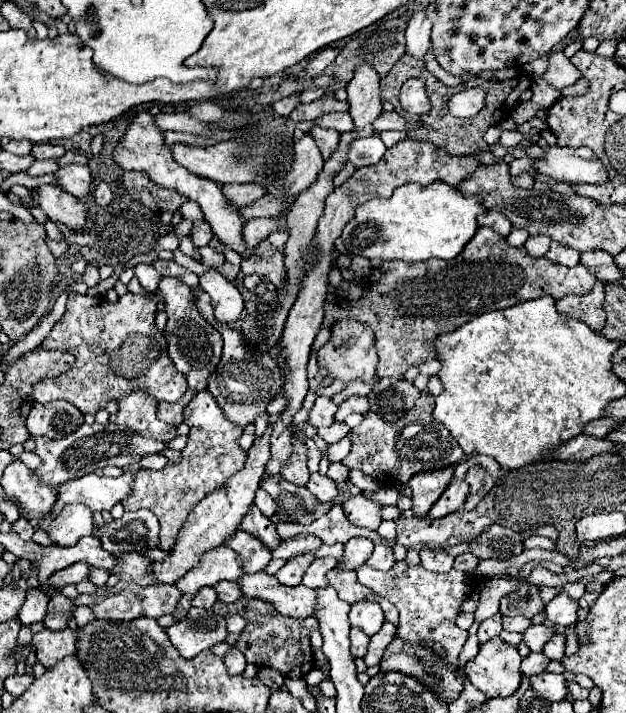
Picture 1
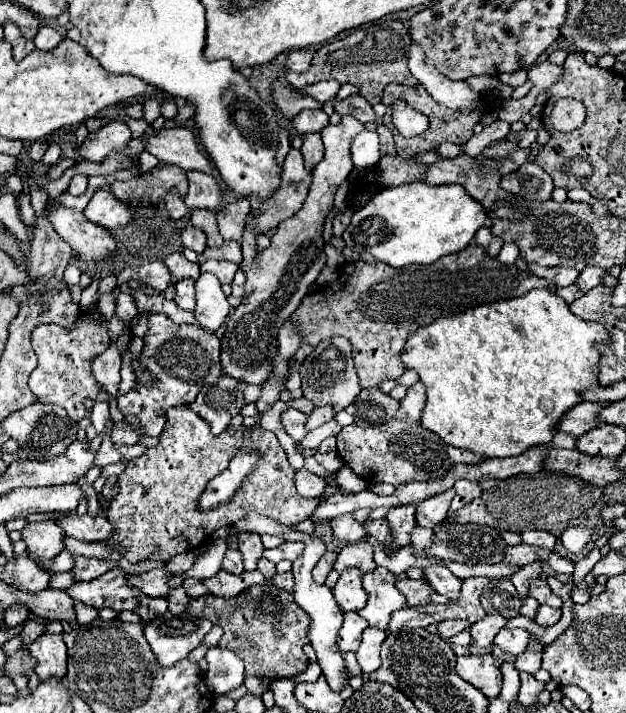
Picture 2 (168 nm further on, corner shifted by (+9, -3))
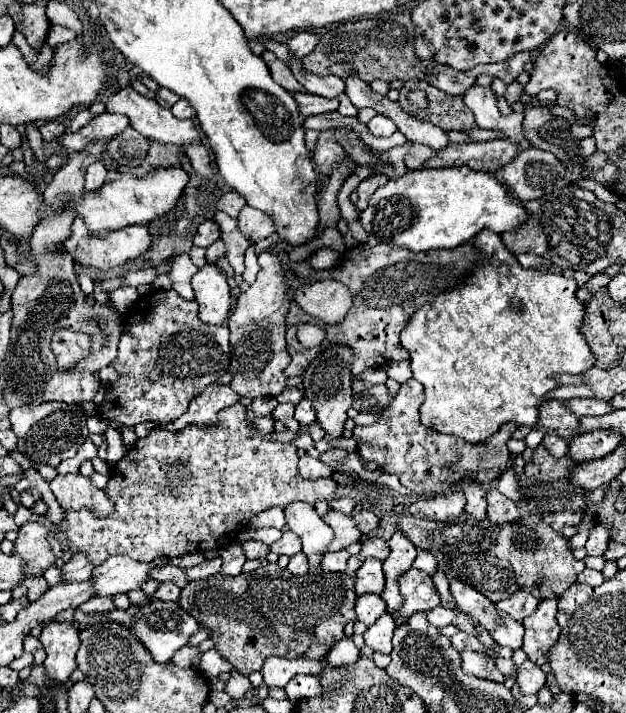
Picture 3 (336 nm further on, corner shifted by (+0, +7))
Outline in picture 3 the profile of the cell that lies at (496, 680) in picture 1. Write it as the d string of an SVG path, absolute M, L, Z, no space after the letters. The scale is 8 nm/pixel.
M465 650L465 652L461 652L461 660L463 660L461 668L469 676L477 676L477 678L493 680L493 682L503 682L505 680L505 676L497 670L495 662L485 654Z

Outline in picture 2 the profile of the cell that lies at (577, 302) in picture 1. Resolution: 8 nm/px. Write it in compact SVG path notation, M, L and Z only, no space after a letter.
M570 284L570 286L564 286L564 288L556 288L556 290L554 290L554 294L556 294L556 296L560 296L566 304L572 304L572 302L574 302L574 300L578 300L584 292L582 292L576 284Z

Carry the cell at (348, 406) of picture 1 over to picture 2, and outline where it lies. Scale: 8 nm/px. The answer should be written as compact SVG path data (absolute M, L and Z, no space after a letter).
M332 404L322 406L322 408L316 408L314 412L308 414L308 430L326 424L326 422L330 422L332 418L334 418L334 406L332 406Z

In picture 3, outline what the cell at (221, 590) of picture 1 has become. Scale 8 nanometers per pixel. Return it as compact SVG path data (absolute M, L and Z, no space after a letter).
M161 564L161 566L153 568L153 570L149 572L149 578L151 578L151 580L157 580L157 582L165 582L165 580L175 582L179 588L187 584L187 580L185 580L185 570L183 570L183 568L177 568L177 566L171 566L171 564Z

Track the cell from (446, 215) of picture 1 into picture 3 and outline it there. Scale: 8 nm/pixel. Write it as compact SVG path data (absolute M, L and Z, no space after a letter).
M467 166L457 168L425 168L411 170L403 176L389 180L385 186L377 188L369 200L367 210L361 212L361 224L369 236L375 236L379 242L397 244L413 252L427 252L433 248L457 248L471 242L483 228L489 228L497 234L515 232L527 220L527 210L507 194L507 188L501 186L493 174L477 172Z

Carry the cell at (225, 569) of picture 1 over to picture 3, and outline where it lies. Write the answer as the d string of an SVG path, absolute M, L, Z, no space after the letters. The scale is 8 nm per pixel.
M113 556L93 570L93 592L97 596L115 596L119 592L137 590L147 580L149 570L159 564L165 564L165 558L145 564L131 560L129 556Z

